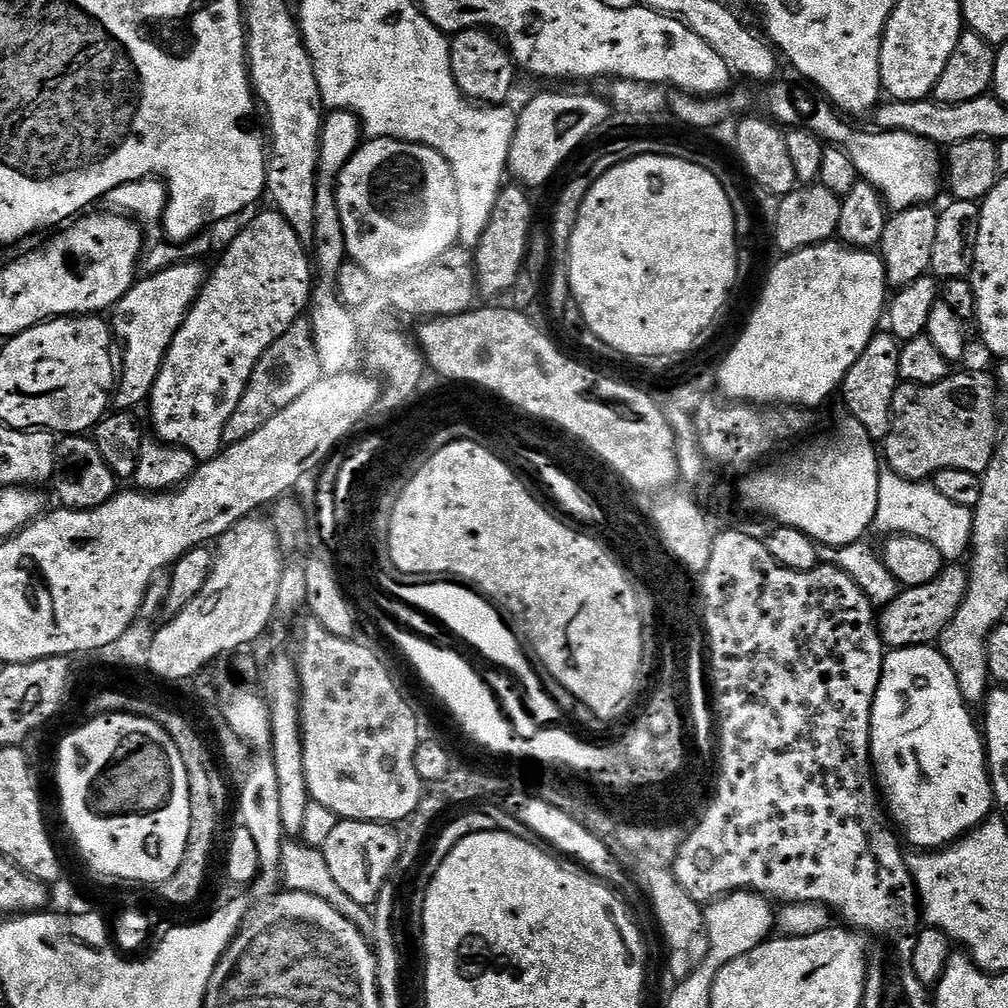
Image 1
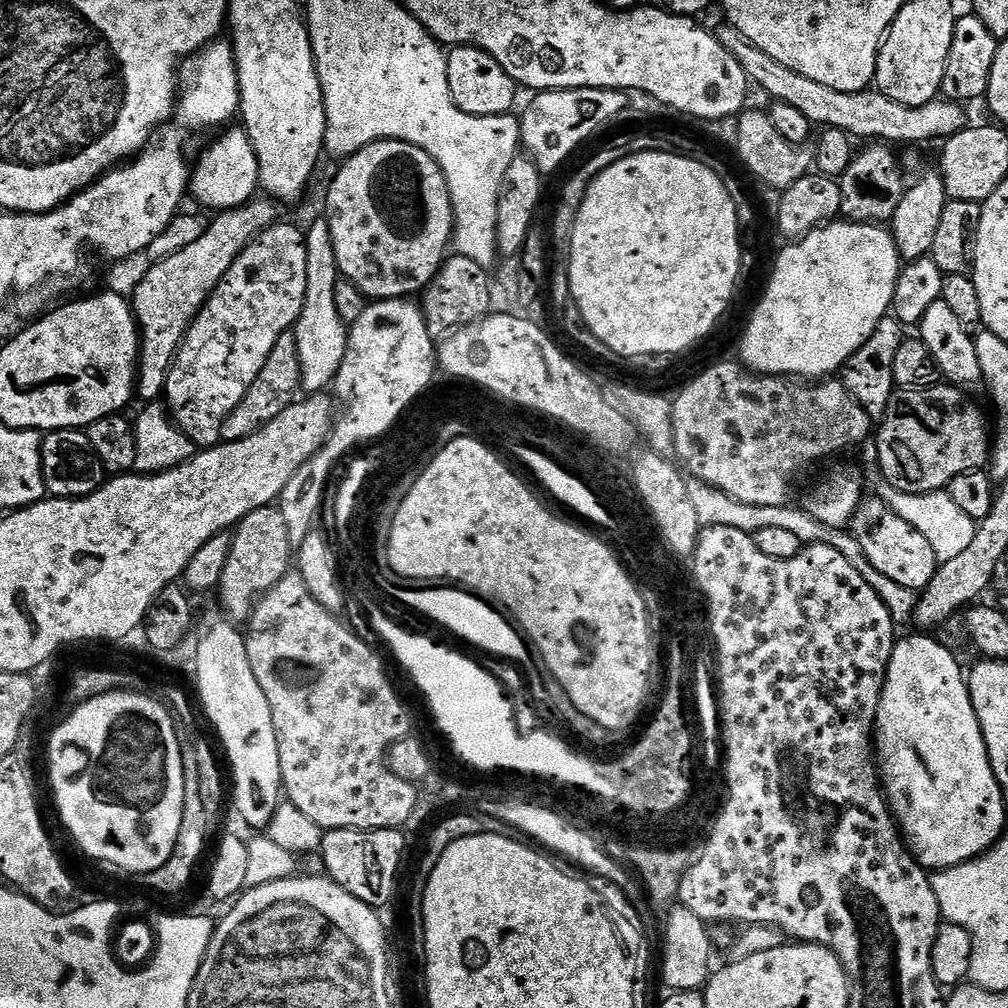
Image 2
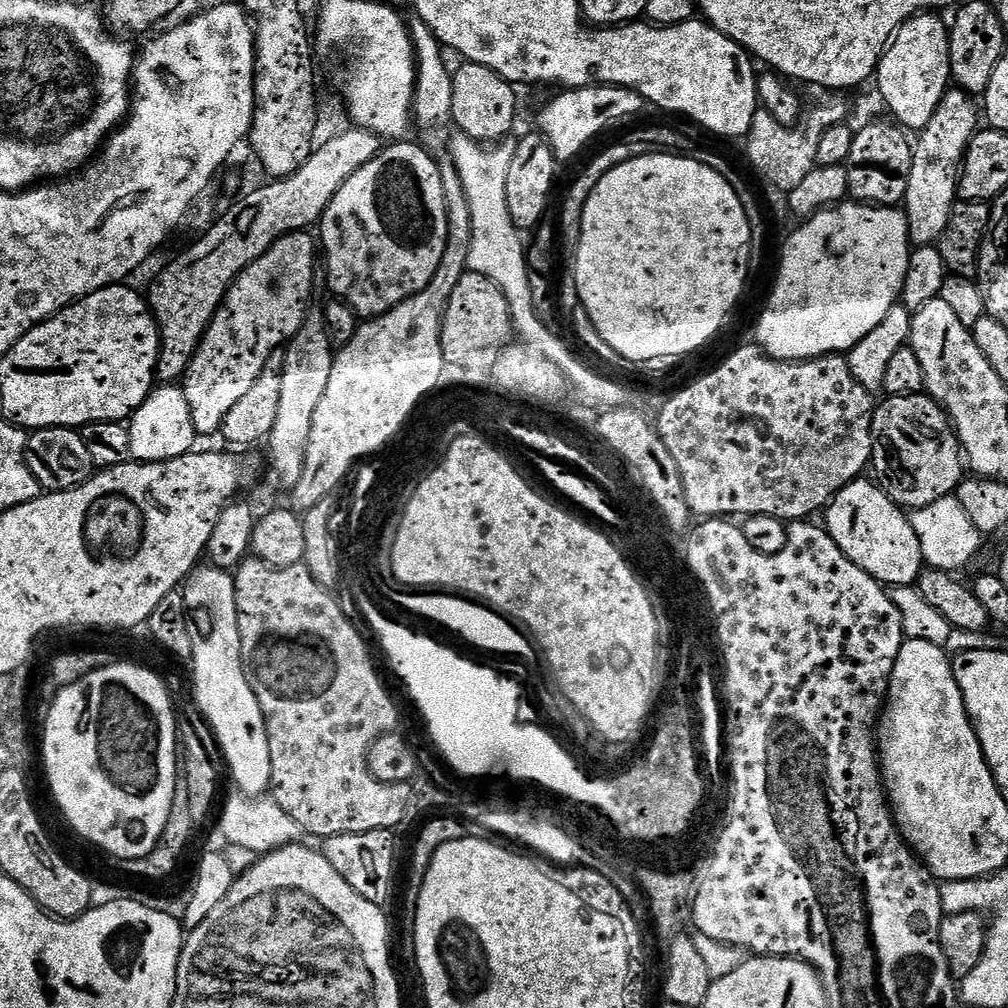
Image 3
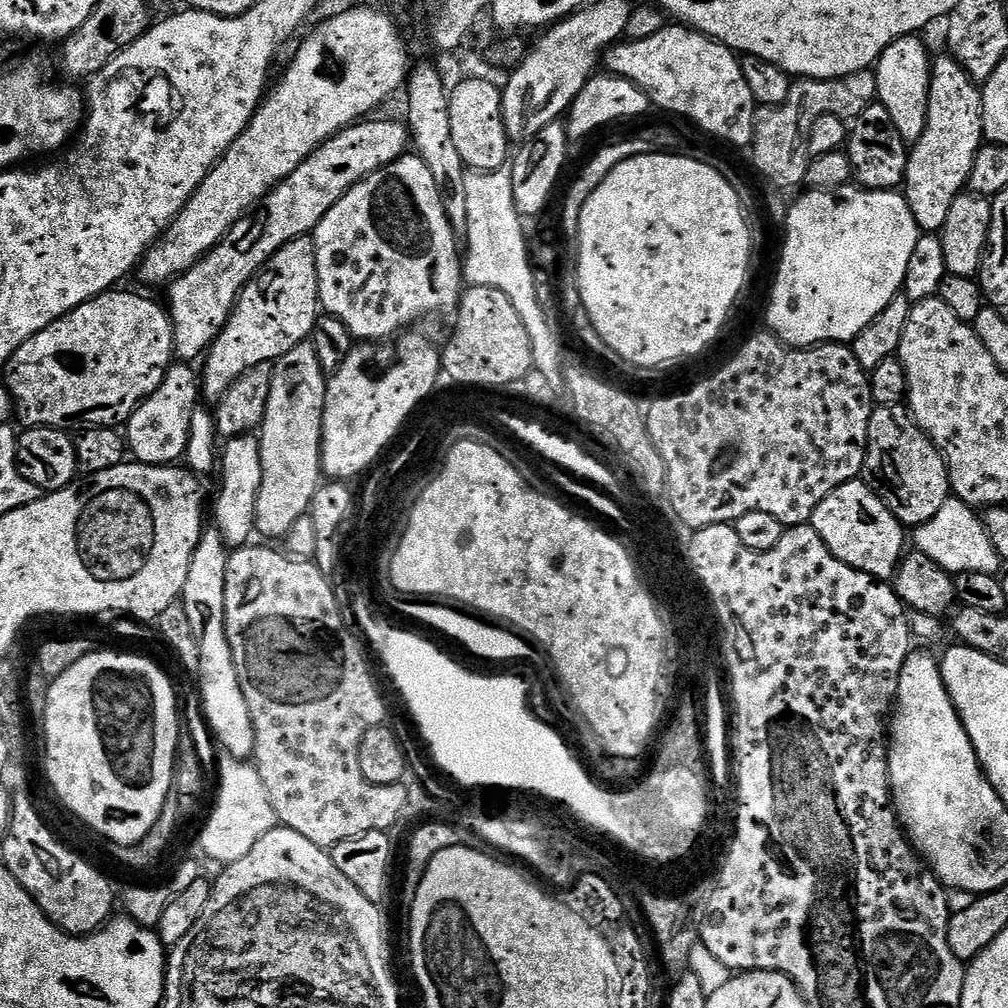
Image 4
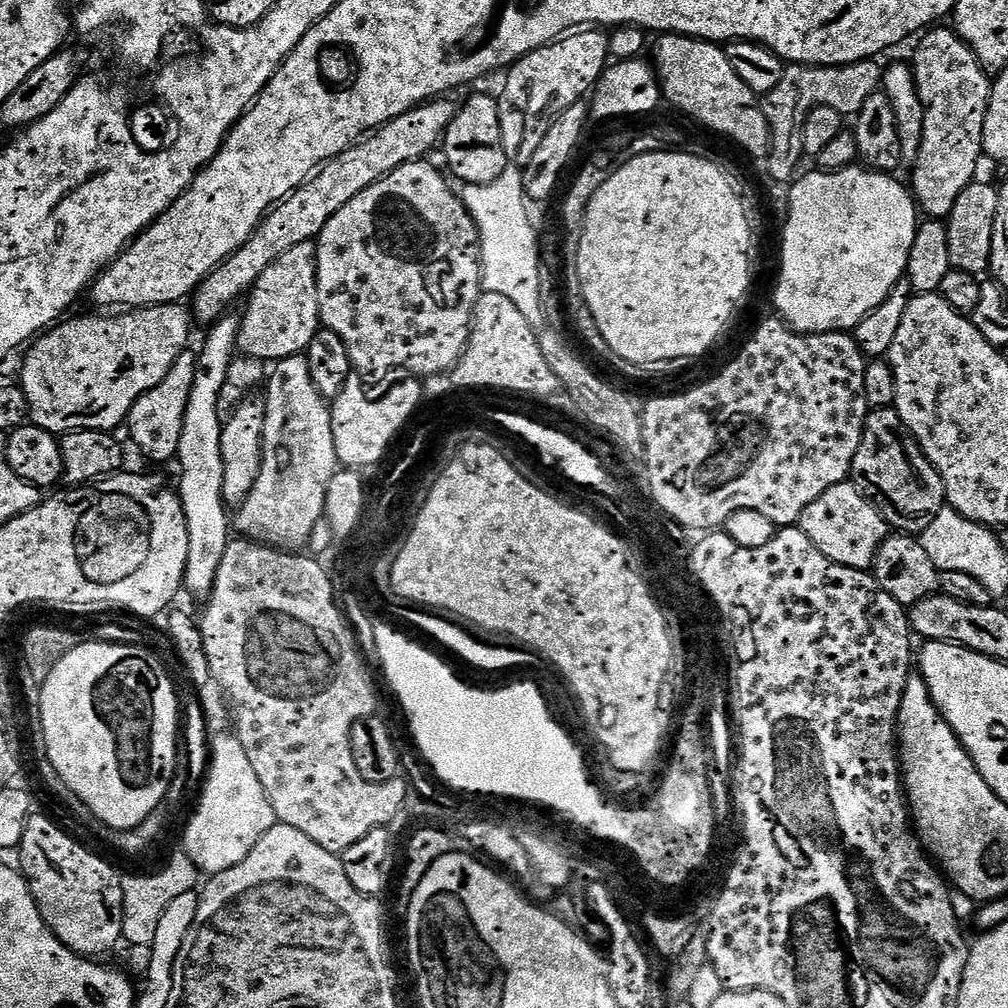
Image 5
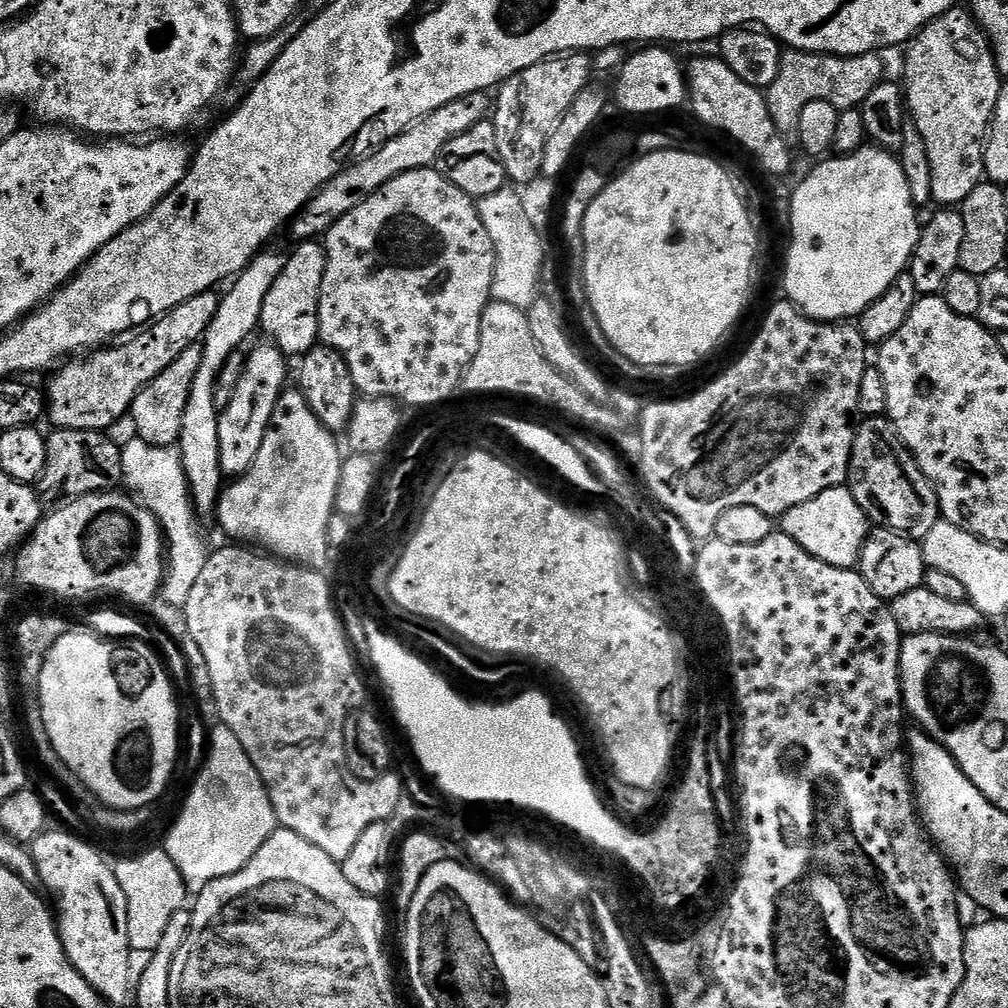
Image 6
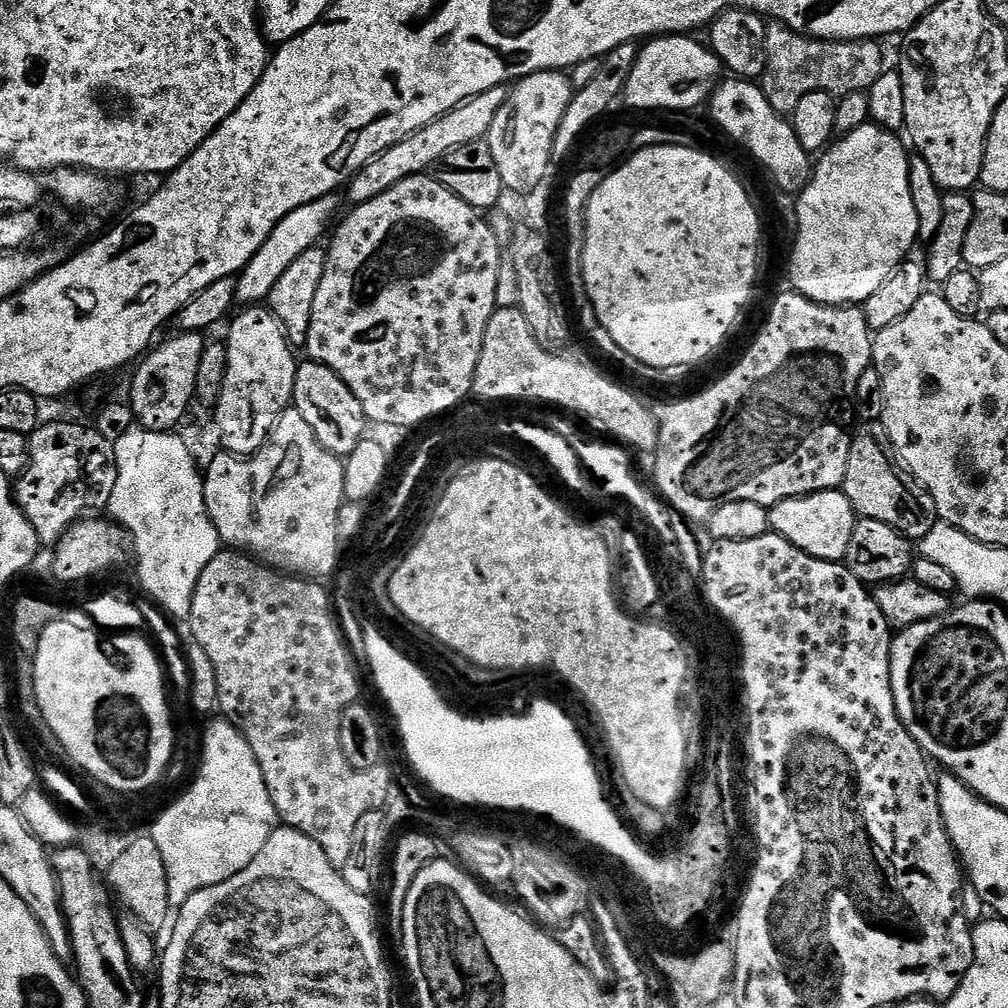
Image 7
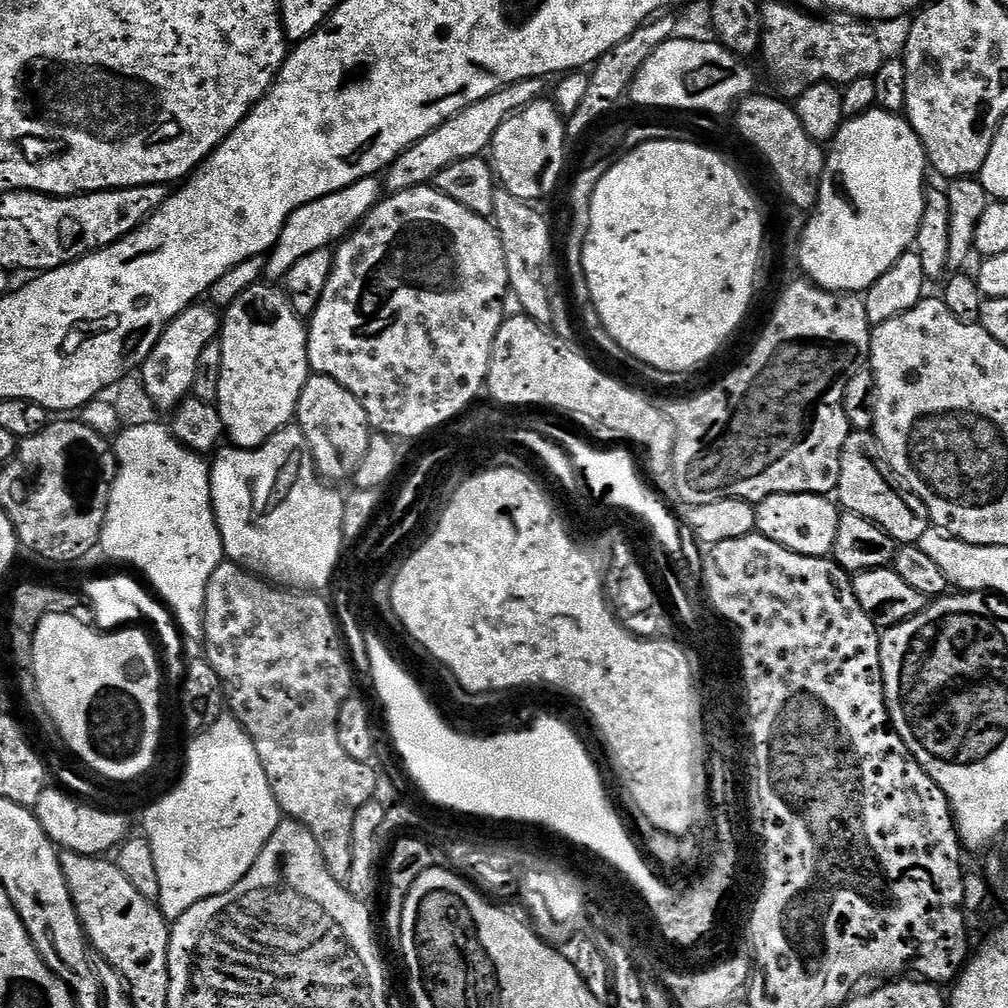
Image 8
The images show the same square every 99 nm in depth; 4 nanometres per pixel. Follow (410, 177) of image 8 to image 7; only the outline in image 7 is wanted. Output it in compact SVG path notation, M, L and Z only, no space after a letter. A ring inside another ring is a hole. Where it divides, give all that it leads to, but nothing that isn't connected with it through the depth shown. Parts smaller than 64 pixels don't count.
M504 86L486 90L466 103L450 109L446 115L438 117L414 135L390 146L381 156L375 156L358 175L348 181L346 193L348 192L349 205L370 202L378 198L378 194L386 194L390 186L398 186L398 182L406 178L423 176L429 170L435 169L440 159L450 154L450 150L458 150L458 146L466 146L475 140L484 140L490 126L494 126L494 114L498 114L498 110L502 110L502 106L508 103L509 95L509 89Z

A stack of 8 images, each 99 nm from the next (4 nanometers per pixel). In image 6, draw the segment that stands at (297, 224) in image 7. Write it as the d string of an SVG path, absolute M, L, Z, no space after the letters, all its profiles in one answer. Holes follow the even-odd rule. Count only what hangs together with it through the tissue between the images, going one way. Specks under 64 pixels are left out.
M264 250L257 254L246 265L244 271L227 285L228 293L220 296L218 314L214 314L214 322L210 322L202 341L202 366L198 366L198 374L194 377L190 402L186 402L186 415L182 418L182 434L178 447L184 473L188 479L188 490L192 494L192 507L201 517L211 517L215 513L222 485L226 480L220 470L218 458L218 422L221 409L217 408L214 402L220 371L230 357L241 351L240 343L250 339L252 331L255 333L259 329L262 302L266 302L266 294L270 294L274 278L278 278L278 274L284 269L285 257L268 251Z

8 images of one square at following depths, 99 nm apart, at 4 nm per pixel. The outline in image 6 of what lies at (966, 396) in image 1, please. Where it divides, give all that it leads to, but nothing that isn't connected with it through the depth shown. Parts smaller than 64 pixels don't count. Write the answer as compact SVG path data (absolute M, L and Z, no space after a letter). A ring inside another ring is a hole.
M884 416L867 417L857 427L846 487L854 494L854 502L862 506L873 525L889 528L891 532L899 532L902 536L910 536L917 542L923 541L924 536L930 534L930 530L934 530L934 526L942 518L936 488L926 478L926 474L922 474L918 462L908 452L908 447L900 441L891 420Z

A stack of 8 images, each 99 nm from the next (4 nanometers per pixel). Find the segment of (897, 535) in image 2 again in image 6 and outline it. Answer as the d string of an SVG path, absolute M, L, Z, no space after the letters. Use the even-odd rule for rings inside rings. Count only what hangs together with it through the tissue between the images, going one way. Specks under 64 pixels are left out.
M841 486L818 494L818 498L810 498L810 502L802 502L802 506L794 506L794 510L779 517L778 528L794 538L794 542L798 542L806 554L830 566L855 569L860 562L862 546L868 541L870 521L862 506L854 502L851 490Z

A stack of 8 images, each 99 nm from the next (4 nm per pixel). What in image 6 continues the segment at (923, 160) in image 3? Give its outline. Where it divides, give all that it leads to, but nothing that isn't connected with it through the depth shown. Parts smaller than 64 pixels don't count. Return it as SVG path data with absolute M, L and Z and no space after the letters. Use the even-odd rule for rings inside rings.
M963 6L931 20L912 37L906 51L906 108L926 142L932 199L940 206L959 206L985 179L984 150L1002 83L996 54L978 21Z

